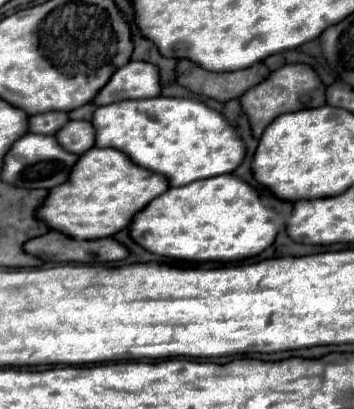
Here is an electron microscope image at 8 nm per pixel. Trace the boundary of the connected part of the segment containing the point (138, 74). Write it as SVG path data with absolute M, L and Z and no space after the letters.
M130 61L94 97L94 105L110 105L124 99L150 99L160 95L158 67L144 61Z

